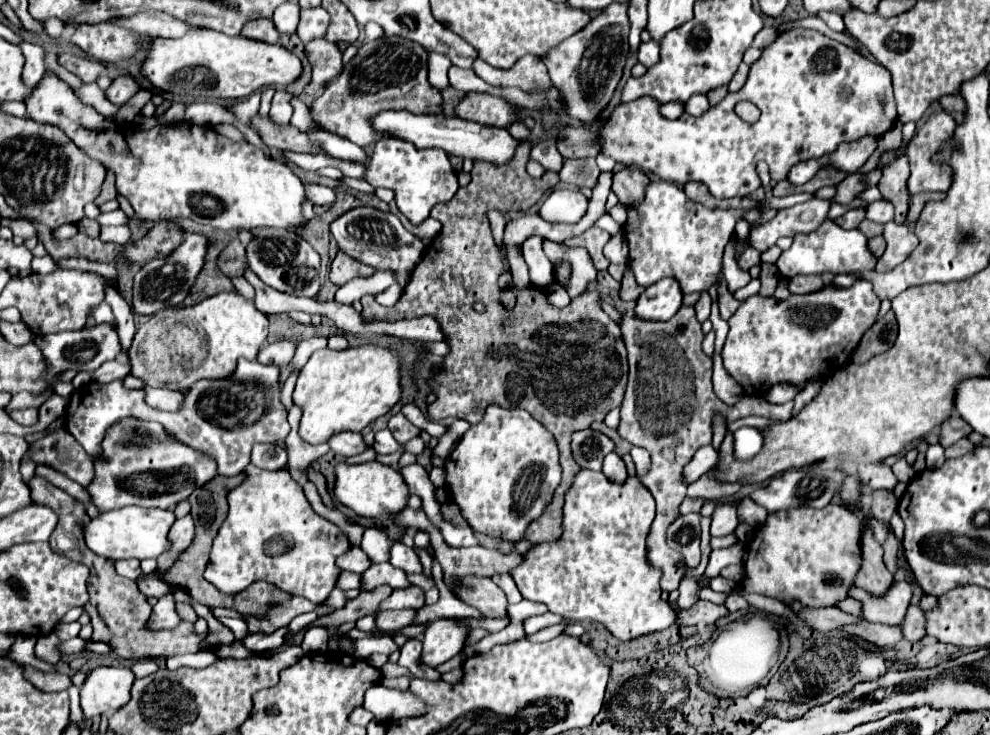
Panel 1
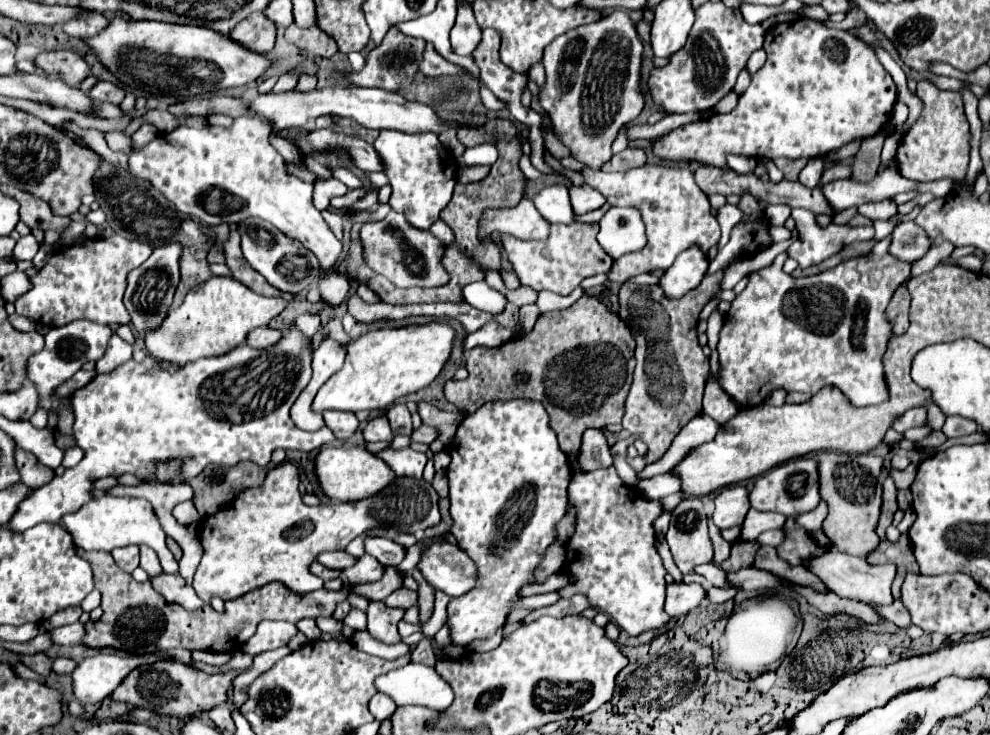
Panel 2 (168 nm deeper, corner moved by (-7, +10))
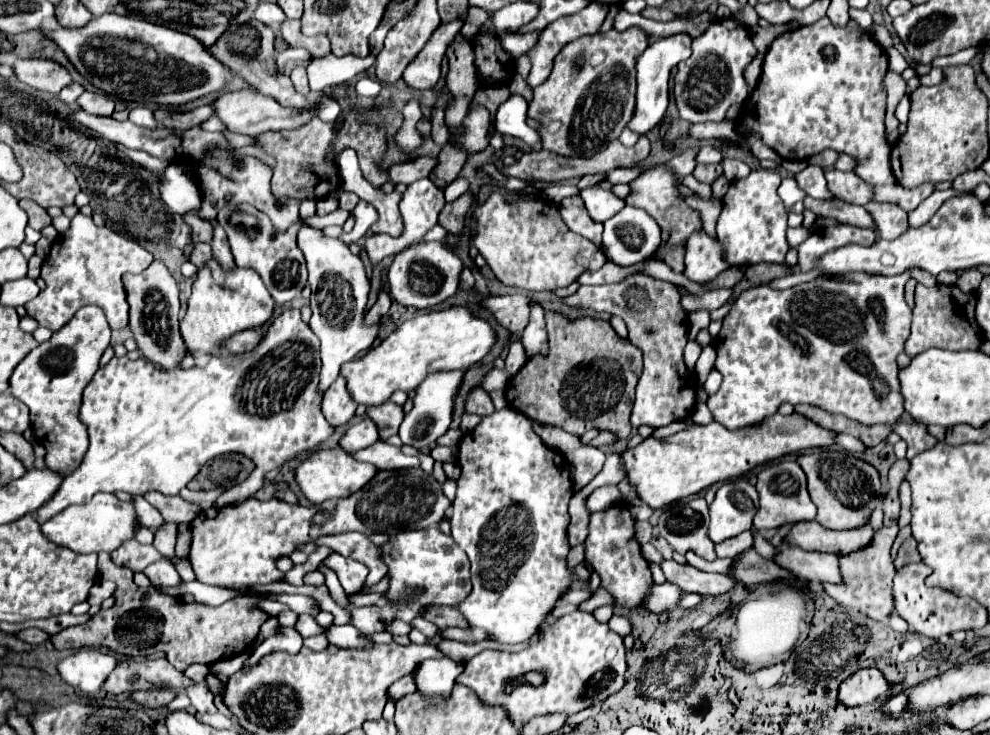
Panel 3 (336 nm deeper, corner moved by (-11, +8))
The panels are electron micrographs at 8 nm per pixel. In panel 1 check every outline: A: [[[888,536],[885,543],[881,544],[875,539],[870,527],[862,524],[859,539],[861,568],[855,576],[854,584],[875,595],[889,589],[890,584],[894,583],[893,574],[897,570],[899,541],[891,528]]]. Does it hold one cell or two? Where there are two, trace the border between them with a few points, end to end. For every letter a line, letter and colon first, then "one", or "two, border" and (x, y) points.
A: two, border (882, 544), (882, 561), (892, 574)

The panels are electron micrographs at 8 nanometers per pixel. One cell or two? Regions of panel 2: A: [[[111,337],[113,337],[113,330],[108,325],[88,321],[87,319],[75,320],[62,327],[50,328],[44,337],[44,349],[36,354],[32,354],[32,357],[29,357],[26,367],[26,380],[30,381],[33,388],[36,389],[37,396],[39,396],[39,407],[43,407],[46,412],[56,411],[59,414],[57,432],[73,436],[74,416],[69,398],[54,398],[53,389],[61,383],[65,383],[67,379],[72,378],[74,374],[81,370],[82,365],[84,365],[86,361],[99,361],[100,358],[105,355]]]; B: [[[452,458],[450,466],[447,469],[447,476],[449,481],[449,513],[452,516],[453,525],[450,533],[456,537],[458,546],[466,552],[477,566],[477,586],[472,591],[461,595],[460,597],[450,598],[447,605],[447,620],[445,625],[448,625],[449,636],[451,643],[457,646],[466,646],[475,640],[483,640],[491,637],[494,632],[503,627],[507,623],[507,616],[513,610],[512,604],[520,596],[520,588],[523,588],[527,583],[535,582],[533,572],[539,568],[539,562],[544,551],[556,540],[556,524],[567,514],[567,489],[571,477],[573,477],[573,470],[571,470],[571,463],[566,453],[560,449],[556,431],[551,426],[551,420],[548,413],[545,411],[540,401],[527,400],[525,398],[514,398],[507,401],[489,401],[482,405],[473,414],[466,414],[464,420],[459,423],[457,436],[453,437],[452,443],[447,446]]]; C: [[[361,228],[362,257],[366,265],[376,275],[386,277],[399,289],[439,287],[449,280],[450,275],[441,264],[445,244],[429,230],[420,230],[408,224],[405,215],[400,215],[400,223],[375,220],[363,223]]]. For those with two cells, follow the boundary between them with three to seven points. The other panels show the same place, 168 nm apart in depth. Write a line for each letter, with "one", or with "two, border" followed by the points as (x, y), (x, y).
A: one
B: one
C: one

